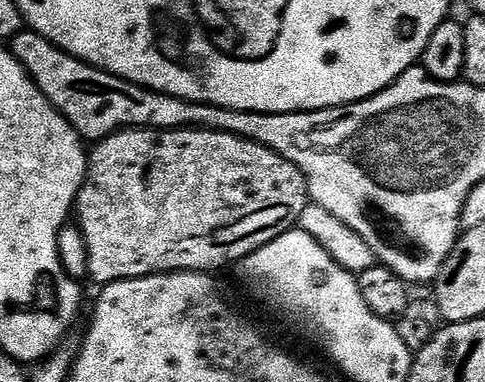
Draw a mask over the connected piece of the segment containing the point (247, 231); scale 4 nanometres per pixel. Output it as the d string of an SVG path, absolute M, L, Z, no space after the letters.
M129 128L120 130L98 141L90 149L87 162L87 178L83 181L83 189L79 191L77 216L79 212L79 228L83 231L83 240L87 243L87 272L99 286L112 284L118 280L132 280L142 276L156 276L162 272L206 272L214 273L214 268L223 268L226 264L238 265L249 254L253 254L261 246L273 242L281 234L290 232L296 227L301 214L307 209L307 179L281 154L269 150L252 140L234 136L228 132L210 132L207 128Z

